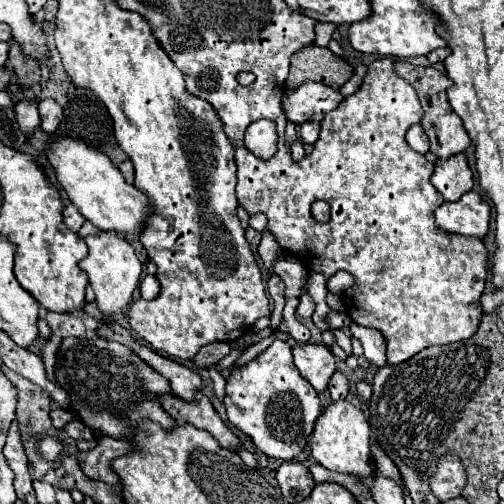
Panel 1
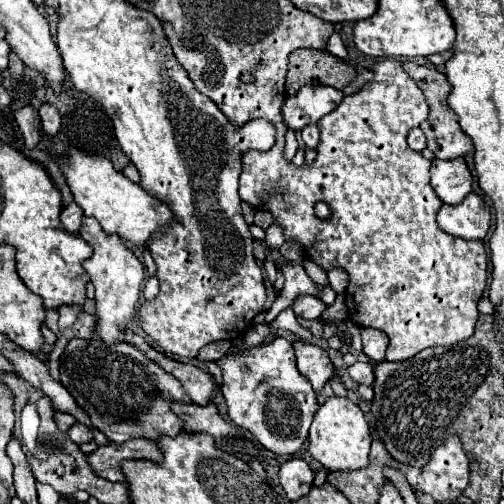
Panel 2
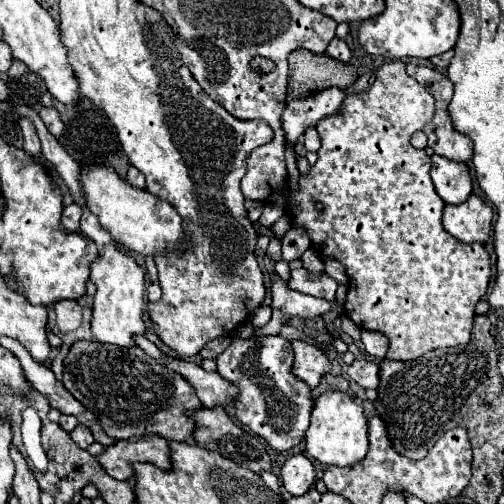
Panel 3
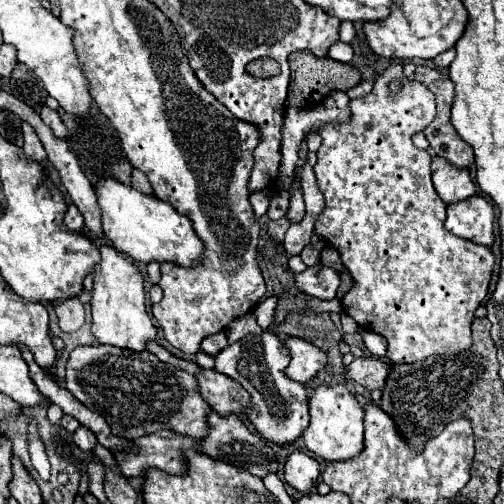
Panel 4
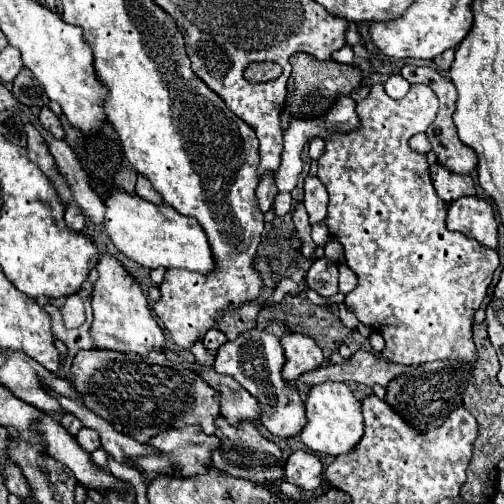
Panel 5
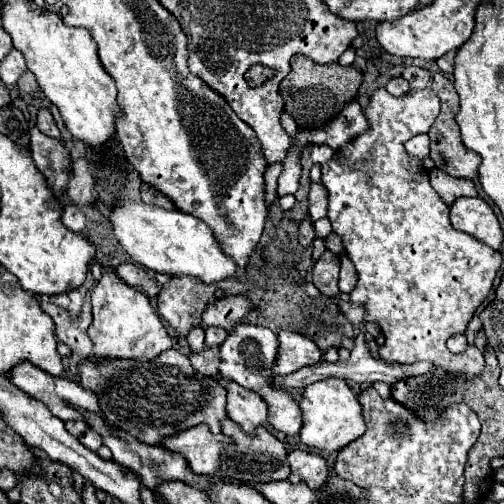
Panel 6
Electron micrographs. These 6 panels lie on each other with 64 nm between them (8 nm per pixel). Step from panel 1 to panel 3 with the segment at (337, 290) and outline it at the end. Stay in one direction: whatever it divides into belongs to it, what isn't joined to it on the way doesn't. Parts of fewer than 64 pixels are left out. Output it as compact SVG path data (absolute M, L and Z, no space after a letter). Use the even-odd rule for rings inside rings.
M324 260L324 270L326 270L326 274L330 274L338 284L348 284L348 276L346 276L346 270L344 270L344 266L340 264L340 262L336 262L336 260Z

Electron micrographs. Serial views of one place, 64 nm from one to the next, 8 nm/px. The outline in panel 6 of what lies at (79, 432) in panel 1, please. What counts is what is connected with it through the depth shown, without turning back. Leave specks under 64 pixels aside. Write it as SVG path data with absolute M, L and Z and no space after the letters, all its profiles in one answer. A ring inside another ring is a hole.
M88 428L78 440L80 440L86 448L90 448L90 450L98 450L98 448L102 446L102 438L100 438L100 434L94 432L92 428Z

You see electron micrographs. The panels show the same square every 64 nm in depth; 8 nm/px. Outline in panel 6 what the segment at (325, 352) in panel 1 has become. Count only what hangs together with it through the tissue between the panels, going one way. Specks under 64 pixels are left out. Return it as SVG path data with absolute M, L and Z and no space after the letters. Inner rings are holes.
M280 332L278 334L280 350L274 364L274 372L280 376L292 374L304 366L314 366L322 360L318 346L304 334L298 332Z

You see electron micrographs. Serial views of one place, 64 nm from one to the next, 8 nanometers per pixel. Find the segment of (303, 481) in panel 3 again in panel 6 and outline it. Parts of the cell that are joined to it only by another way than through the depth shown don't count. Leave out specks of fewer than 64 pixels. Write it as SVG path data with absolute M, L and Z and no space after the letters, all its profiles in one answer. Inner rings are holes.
M306 450L290 452L288 464L290 464L288 480L294 482L294 484L306 482L310 488L320 488L330 474L330 468L328 468L326 460L318 454L310 454Z

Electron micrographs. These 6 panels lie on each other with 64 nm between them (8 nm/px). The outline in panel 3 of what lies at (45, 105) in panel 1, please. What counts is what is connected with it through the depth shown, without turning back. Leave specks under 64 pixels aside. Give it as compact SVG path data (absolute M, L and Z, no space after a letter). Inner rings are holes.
M50 106L50 108L42 108L38 114L40 114L42 122L46 124L48 132L50 132L52 136L60 138L60 136L62 136L62 132L64 132L64 124L62 124L62 120L60 120L60 116L58 116L56 108L54 108L54 106Z

